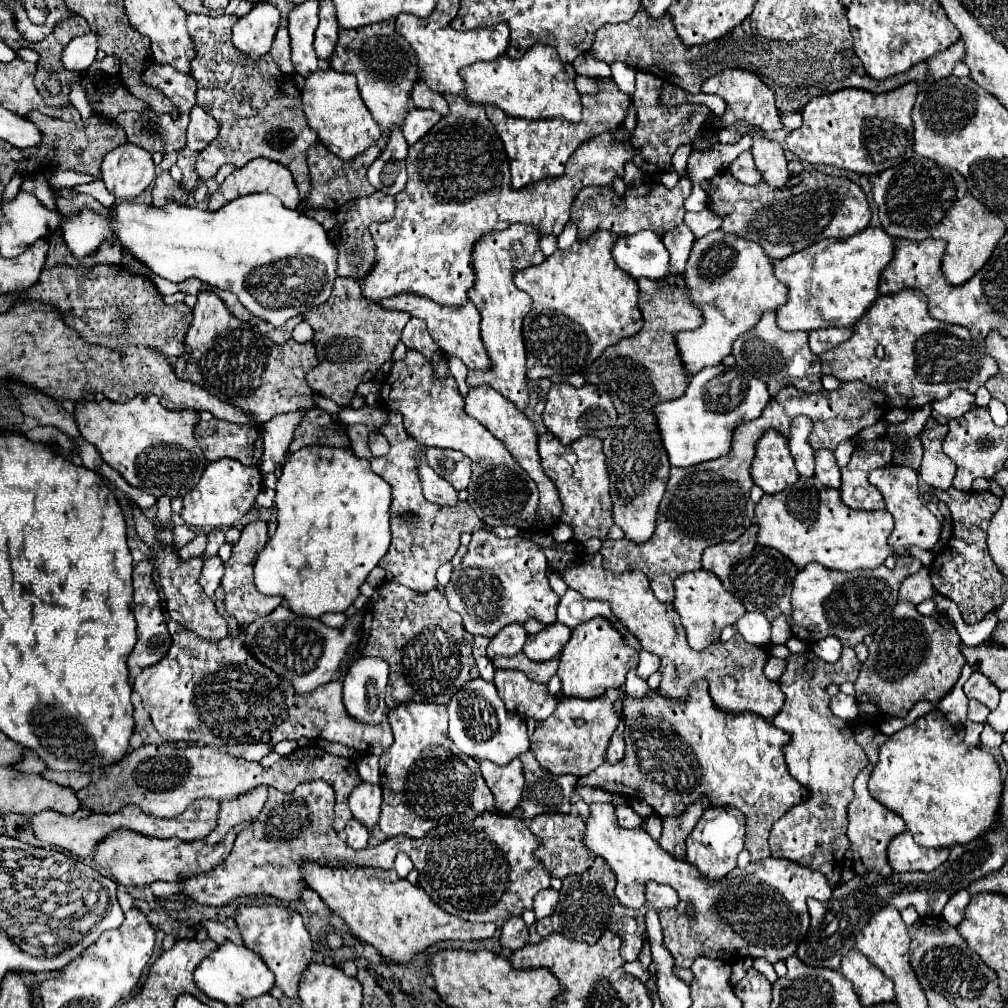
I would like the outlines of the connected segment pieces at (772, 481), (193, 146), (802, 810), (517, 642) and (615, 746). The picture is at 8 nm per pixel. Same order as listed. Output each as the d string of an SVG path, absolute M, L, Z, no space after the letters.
M767 430L763 434L757 442L751 476L765 494L777 494L799 480L799 472L793 464L785 436L775 430Z
M193 106L189 118L191 120L187 128L187 148L193 152L199 152L217 136L219 124L201 106Z
M843 648L843 654L835 664L819 660L811 650L799 656L791 654L787 658L787 670L779 680L787 702L771 720L773 726L791 734L791 740L783 746L785 762L789 766L789 774L809 790L809 798L805 802L787 810L773 824L769 834L771 856L823 872L833 888L841 880L843 856L849 850L845 828L847 806L853 800L853 780L869 764L869 760L857 744L849 724L831 712L825 688L829 684L855 682L859 668L861 662L857 660L853 648Z
M519 622L509 624L495 638L491 638L491 642L487 646L487 656L489 656L489 660L493 656L513 656L523 648L525 640L527 640L527 632L525 632L523 624L519 624Z
M623 724L613 732L613 738L607 746L607 762L617 762L625 754L625 740L623 740Z

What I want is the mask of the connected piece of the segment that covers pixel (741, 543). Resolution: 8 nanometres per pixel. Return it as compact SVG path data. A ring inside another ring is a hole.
M753 524L735 542L705 548L705 552L703 552L703 568L707 572L713 572L721 580L721 584L749 612L759 610L759 612L763 612L767 616L769 622L773 622L781 614L785 614L787 620L791 620L791 612L793 612L791 610L791 588L793 588L793 580L799 574L799 570L781 552L777 552L773 548L759 546L755 542L755 536L757 536L757 526Z

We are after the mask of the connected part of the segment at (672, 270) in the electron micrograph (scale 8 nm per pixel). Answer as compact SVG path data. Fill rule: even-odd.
M681 224L681 226L673 228L673 230L669 230L663 236L663 240L665 240L665 248L667 248L669 256L671 256L671 260L669 260L669 274L671 276L683 274L687 256L691 252L691 246L693 246L693 240L695 240L693 232L685 224Z

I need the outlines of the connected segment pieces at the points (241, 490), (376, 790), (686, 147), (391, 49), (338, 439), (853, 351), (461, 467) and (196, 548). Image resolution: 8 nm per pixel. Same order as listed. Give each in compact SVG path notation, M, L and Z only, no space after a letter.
M233 458L209 462L201 474L201 480L183 496L181 518L189 528L229 528L255 506L255 496L261 488L259 468L243 466Z
M363 780L359 786L353 788L349 796L349 810L367 828L379 822L379 808L381 808L381 786Z
M683 144L677 148L675 156L673 156L673 168L677 170L679 176L685 174L685 166L687 166L687 160L689 160L689 154L691 154L691 144Z
M395 20L345 30L343 58L331 58L329 66L337 72L357 76L361 98L379 124L383 136L391 136L393 126L403 126L405 116L411 108L411 90L419 78L419 70L415 52L411 50L407 40L395 32Z
M311 408L303 416L301 424L295 428L295 438L289 444L287 458L305 448L305 446L335 446L335 448L351 448L349 436L345 434L345 426L341 426L337 420L333 420L325 410Z
M903 288L895 294L879 296L853 326L853 336L845 340L845 344L823 352L821 362L823 374L833 374L841 382L861 380L871 388L883 392L889 408L921 408L927 402L947 398L957 388L965 388L975 394L975 390L997 372L997 364L987 354L985 344L971 340L969 332L963 326L953 326L931 318L927 312L927 296L913 288Z
M427 448L427 464L445 480L449 480L457 490L467 488L471 476L471 460L457 450L445 448Z
M201 532L179 550L179 556L181 558L193 558L193 556L203 556L203 552L205 552L205 534Z

